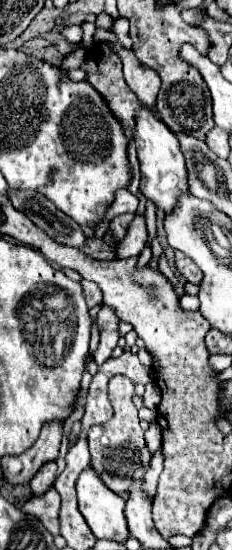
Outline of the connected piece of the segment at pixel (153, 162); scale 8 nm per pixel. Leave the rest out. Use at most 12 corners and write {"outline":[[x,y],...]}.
{"outline":[[137,114],[141,194],[165,214],[189,192],[177,138]]}

